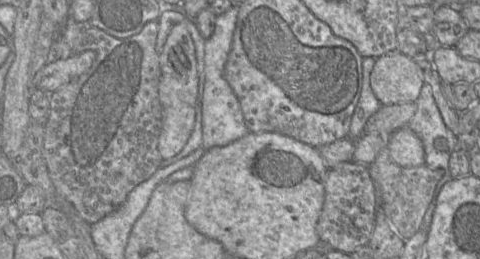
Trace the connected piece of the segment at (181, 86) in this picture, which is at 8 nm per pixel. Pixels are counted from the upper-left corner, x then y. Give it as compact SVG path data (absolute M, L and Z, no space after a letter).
M184 24L172 27L159 53L161 76L159 99L162 106L162 126L158 138L158 151L162 159L177 155L186 145L195 125L199 75L195 46Z

